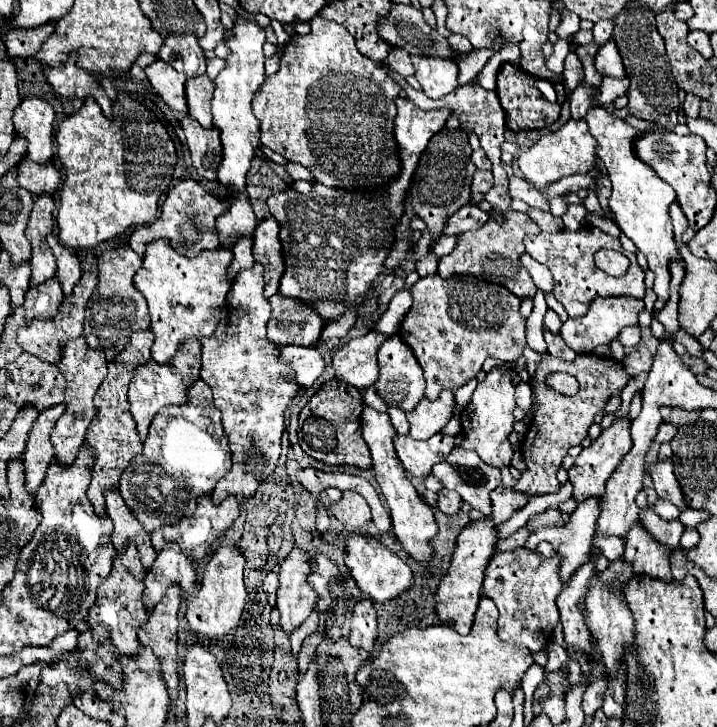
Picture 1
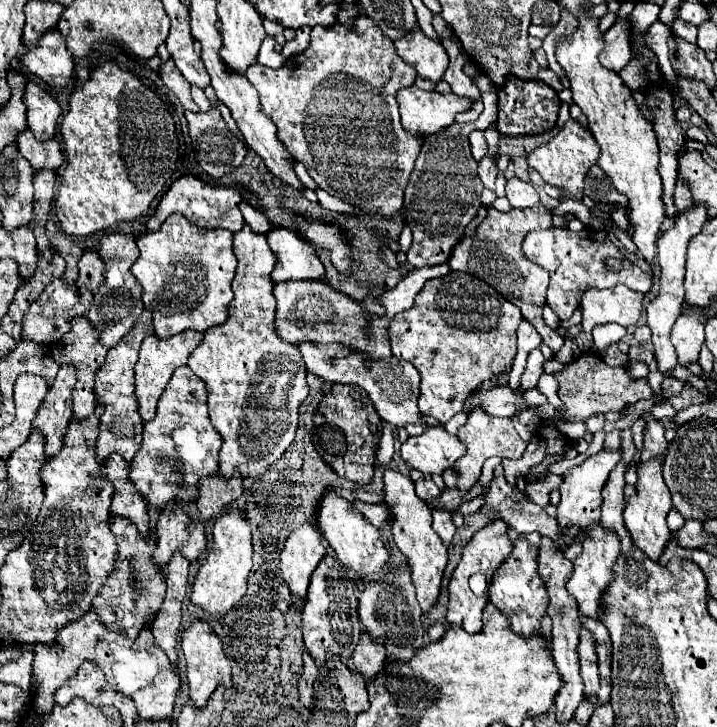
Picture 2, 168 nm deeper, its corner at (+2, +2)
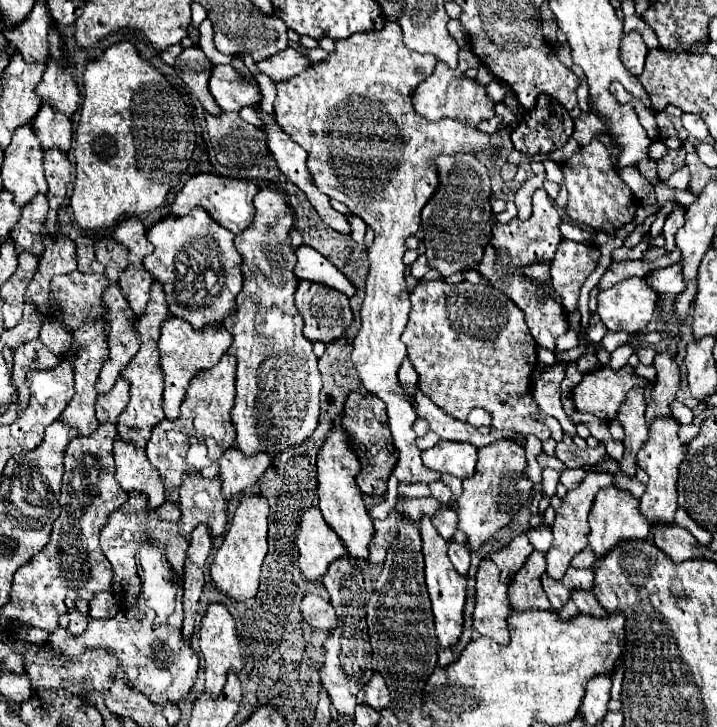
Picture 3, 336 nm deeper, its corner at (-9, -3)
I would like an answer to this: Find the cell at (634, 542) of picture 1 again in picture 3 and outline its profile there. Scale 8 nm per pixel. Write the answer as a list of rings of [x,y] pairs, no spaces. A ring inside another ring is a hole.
[[[670,415],[670,417],[660,417],[650,423],[648,439],[644,447],[638,451],[638,465],[648,473],[650,481],[646,485],[646,493],[640,499],[640,511],[648,517],[650,523],[656,521],[674,521],[676,513],[676,479],[678,479],[678,465],[684,461],[684,455],[688,453],[688,447],[680,441],[678,437],[680,423]]]

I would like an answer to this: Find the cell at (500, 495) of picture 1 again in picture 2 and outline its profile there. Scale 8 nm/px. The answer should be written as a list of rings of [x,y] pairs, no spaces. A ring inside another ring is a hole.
[[[547,474],[547,476],[541,478],[539,482],[527,484],[525,494],[527,494],[527,498],[535,502],[537,506],[545,508],[545,506],[549,504],[549,494],[551,494],[553,490],[557,490],[561,482],[563,482],[561,476],[557,476],[557,474]]]

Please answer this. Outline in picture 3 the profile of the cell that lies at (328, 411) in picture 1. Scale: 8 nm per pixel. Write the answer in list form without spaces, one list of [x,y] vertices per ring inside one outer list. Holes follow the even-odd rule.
[[[364,391],[350,393],[350,397],[344,405],[342,425],[352,435],[354,449],[360,457],[362,471],[356,477],[360,491],[366,495],[384,495],[386,493],[386,481],[392,475],[392,469],[396,465],[396,447],[394,447],[392,435],[388,431],[384,401],[372,393],[364,393]],[[364,457],[368,457],[368,459],[364,459]]]

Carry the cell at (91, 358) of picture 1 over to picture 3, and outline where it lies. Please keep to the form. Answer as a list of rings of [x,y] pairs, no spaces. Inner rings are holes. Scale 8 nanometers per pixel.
[[[110,283],[104,291],[102,301],[106,303],[108,311],[102,315],[106,325],[110,327],[108,335],[108,347],[110,347],[110,357],[104,361],[104,367],[98,377],[98,393],[102,395],[104,391],[110,391],[110,387],[116,383],[120,371],[128,365],[132,355],[138,351],[138,341],[140,333],[136,331],[136,321],[132,319],[132,309],[128,307],[128,301],[124,299],[124,293],[120,291],[118,283]]]

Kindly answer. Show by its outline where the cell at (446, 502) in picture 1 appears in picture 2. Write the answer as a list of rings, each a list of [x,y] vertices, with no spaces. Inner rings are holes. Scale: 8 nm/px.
[[[435,508],[433,512],[433,528],[437,530],[437,534],[441,536],[443,544],[449,546],[453,534],[455,534],[455,524],[453,524],[453,514],[449,510],[443,510],[443,508]]]

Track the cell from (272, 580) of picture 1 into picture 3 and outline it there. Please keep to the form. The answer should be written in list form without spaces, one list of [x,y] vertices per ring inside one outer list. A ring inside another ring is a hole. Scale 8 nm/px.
[[[312,593],[302,599],[302,617],[322,631],[332,631],[332,627],[336,627],[336,613],[332,611],[330,601]]]

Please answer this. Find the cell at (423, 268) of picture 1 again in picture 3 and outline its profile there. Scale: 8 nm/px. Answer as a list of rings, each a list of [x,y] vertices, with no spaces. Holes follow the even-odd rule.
[[[440,155],[436,159],[440,173],[438,193],[422,209],[422,231],[426,259],[442,277],[476,269],[488,239],[492,237],[492,209],[490,209],[490,177],[488,169],[476,155]]]

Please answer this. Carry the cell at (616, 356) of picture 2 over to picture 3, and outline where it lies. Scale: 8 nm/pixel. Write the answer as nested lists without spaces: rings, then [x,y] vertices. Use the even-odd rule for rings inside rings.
[[[622,345],[622,347],[618,347],[618,349],[612,353],[610,367],[612,367],[612,369],[620,369],[622,365],[626,365],[626,361],[628,361],[630,355],[632,355],[632,347],[630,347],[630,345]]]

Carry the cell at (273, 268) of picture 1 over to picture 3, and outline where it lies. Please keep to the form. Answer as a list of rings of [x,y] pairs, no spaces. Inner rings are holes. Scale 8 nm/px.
[[[308,245],[298,247],[296,257],[298,257],[298,263],[294,267],[294,273],[298,279],[308,279],[308,281],[328,285],[328,287],[344,293],[346,297],[352,297],[356,293],[356,287],[346,279],[346,275],[342,271],[338,271],[324,255],[314,251],[312,247],[308,247]]]

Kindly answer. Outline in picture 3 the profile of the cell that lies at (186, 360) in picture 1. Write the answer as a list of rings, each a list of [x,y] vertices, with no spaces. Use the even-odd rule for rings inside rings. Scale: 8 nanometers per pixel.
[[[174,315],[164,319],[158,349],[160,349],[162,371],[164,371],[164,413],[166,413],[166,419],[178,417],[180,403],[184,401],[184,395],[186,395],[190,381],[196,377],[198,371],[206,371],[206,369],[214,367],[220,361],[222,353],[228,351],[230,343],[232,343],[232,335],[224,327],[216,327],[216,331],[196,331],[186,319],[176,319]]]

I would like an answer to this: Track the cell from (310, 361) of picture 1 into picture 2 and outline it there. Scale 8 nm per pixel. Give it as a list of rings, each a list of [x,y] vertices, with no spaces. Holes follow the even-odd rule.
[[[301,342],[297,348],[299,348],[301,356],[303,356],[307,372],[311,372],[311,374],[315,374],[315,376],[319,376],[319,378],[323,378],[325,382],[331,382],[331,384],[333,382],[357,384],[359,388],[363,388],[369,394],[375,410],[389,424],[405,426],[409,422],[425,422],[427,426],[443,426],[443,424],[439,424],[433,418],[421,416],[418,407],[421,376],[419,376],[417,368],[411,362],[401,362],[401,360],[397,360],[393,356],[381,358],[381,360],[373,360],[365,352],[357,352],[357,350],[353,350],[349,356],[345,356],[341,360],[335,360],[335,358],[323,356],[317,350],[317,346],[311,344],[311,342]]]

